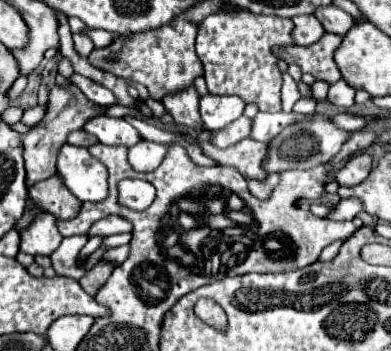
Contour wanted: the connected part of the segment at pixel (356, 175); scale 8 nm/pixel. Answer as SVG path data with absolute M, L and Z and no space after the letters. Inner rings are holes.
M360 153L344 163L342 169L336 171L336 181L340 187L354 187L360 185L372 169L372 159L368 153Z

